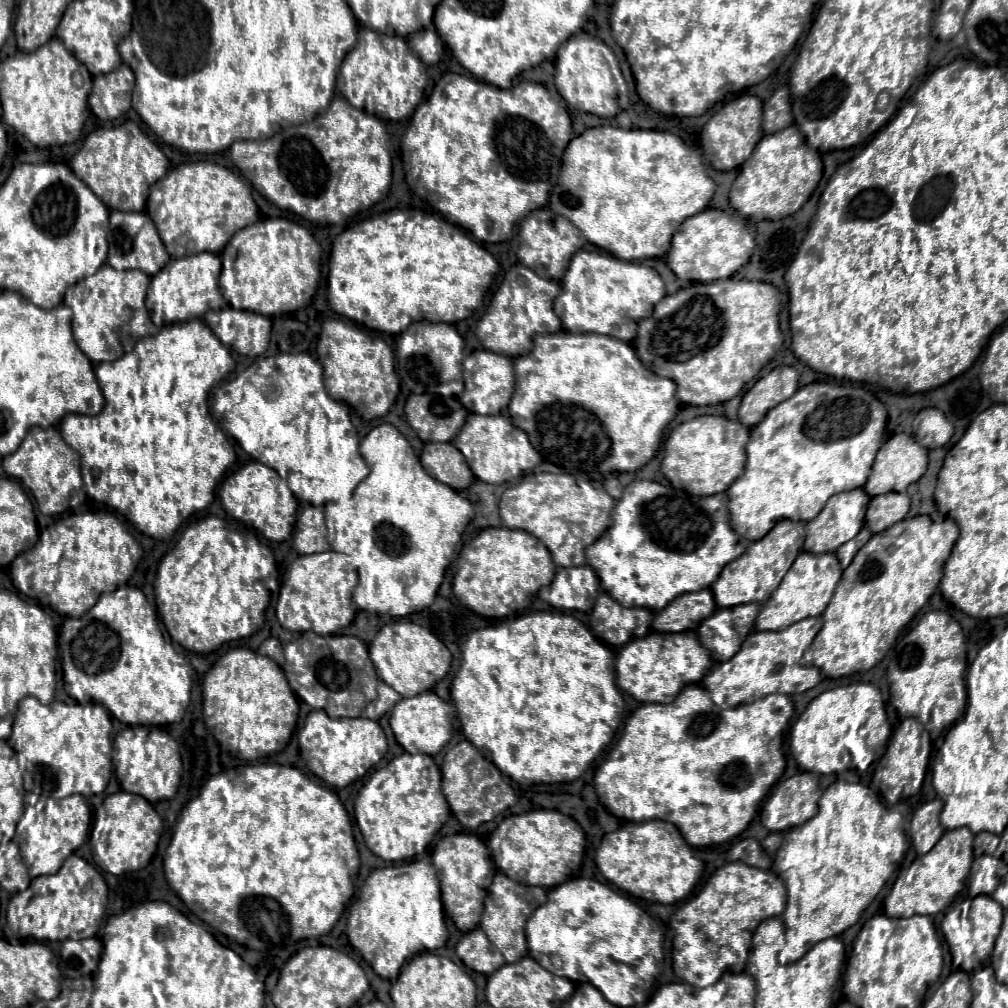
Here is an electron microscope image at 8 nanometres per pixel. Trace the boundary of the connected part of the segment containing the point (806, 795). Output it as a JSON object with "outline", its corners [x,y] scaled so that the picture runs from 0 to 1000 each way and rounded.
{"outline":[[[792,767],[774,775],[760,793],[754,814],[764,824],[780,824],[800,816],[812,805],[815,783],[808,767]]]}

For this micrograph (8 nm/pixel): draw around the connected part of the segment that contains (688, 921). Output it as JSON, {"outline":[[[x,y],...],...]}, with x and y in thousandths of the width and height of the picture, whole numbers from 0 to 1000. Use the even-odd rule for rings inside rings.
{"outline":[[[722,856],[714,860],[698,878],[698,882],[685,894],[673,900],[673,904],[667,908],[664,918],[669,924],[669,965],[688,977],[688,979],[702,979],[708,977],[727,958],[726,964],[736,963],[744,945],[744,934],[750,920],[764,910],[776,908],[780,900],[780,884],[778,876],[774,876],[774,870],[766,864],[756,864],[738,856]]]}

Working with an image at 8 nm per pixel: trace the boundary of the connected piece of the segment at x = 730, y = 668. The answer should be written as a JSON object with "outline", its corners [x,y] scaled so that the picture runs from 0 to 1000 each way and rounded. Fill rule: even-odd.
{"outline":[[[800,612],[776,626],[746,626],[746,630],[738,634],[734,646],[724,656],[714,660],[718,672],[712,682],[718,686],[720,697],[724,701],[730,701],[736,697],[756,693],[764,688],[788,689],[812,680],[813,678],[812,662],[796,662],[794,654],[798,646],[804,642],[813,622],[815,612]]]}

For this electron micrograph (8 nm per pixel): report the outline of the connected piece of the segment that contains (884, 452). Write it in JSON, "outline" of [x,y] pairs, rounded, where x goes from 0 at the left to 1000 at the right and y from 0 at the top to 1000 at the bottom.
{"outline":[[[891,430],[891,432],[883,434],[873,443],[873,447],[871,447],[871,451],[867,455],[863,473],[861,473],[859,481],[857,481],[857,487],[863,493],[883,489],[883,487],[899,487],[899,483],[903,479],[909,479],[919,469],[919,463],[921,463],[921,447],[915,441],[911,441],[907,438],[907,434],[903,434],[899,430]]]}

